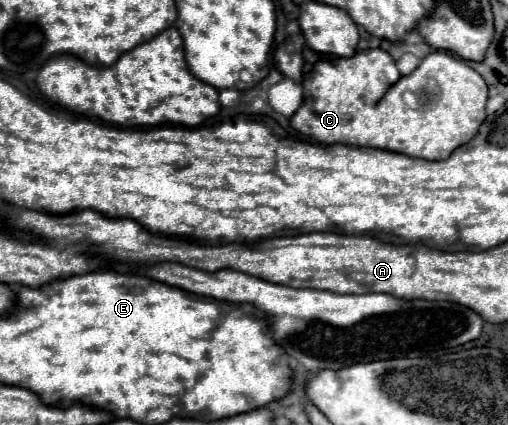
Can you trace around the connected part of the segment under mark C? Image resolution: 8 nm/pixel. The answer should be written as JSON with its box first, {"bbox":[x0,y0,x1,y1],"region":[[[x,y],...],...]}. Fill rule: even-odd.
{"bbox":[290,48,488,160],"region":[[[382,48],[356,52],[350,58],[318,60],[314,64],[312,72],[302,82],[306,100],[303,100],[302,106],[290,118],[290,124],[298,132],[312,136],[320,144],[368,146],[368,148],[380,148],[380,150],[398,152],[398,154],[424,158],[424,160],[446,160],[452,154],[452,150],[456,150],[458,146],[462,146],[474,138],[474,134],[478,132],[480,124],[486,118],[484,106],[486,106],[486,98],[488,98],[488,86],[482,80],[482,76],[476,70],[472,70],[466,62],[456,60],[454,56],[444,54],[444,52],[432,52],[420,62],[420,66],[412,74],[402,76],[400,80],[398,78],[400,78],[400,72],[396,68],[394,58]],[[434,92],[442,92],[438,102],[434,102]]]}

